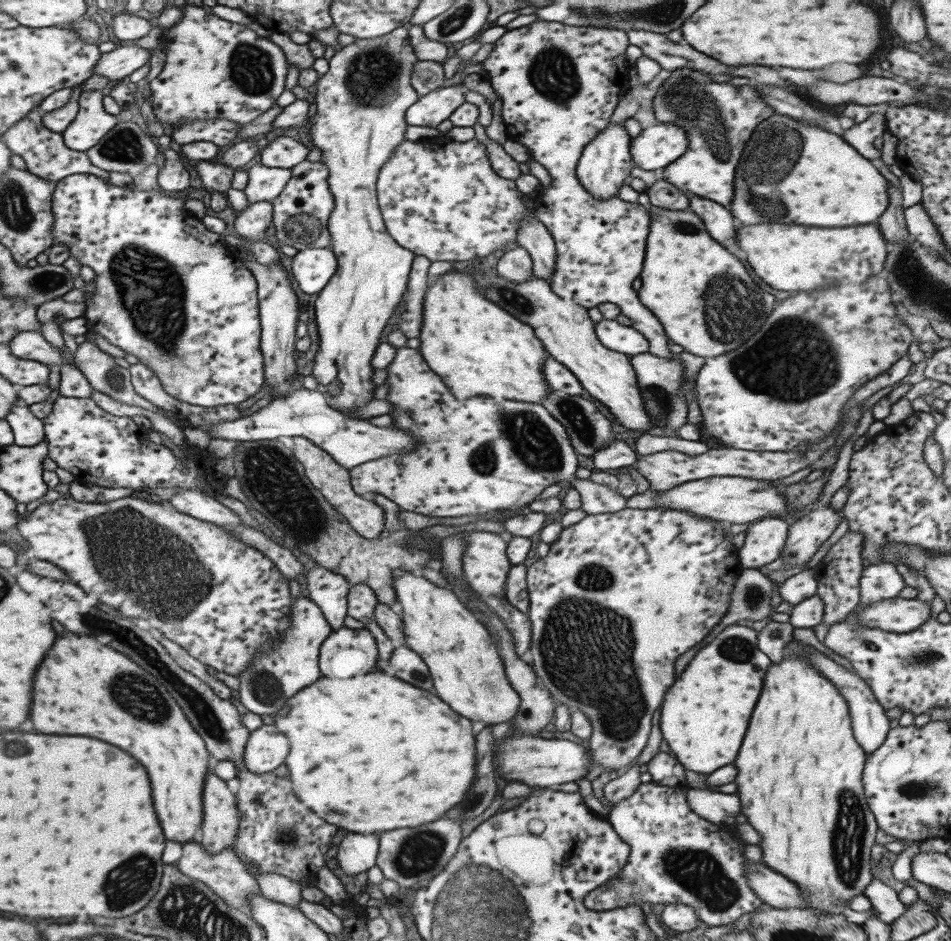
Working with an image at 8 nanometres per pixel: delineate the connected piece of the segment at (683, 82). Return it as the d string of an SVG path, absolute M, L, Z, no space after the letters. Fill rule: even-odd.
M669 70L668 78L659 85L650 100L653 117L659 123L679 125L685 131L687 146L682 156L662 171L662 179L681 191L727 206L733 198L735 168L753 129L765 118L776 114L755 96L751 86L729 86L713 82L711 75L699 70Z

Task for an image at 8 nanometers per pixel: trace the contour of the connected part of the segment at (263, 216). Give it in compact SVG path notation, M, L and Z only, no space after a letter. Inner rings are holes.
M271 201L249 203L234 218L236 234L247 241L259 241L265 237L265 229L272 225Z

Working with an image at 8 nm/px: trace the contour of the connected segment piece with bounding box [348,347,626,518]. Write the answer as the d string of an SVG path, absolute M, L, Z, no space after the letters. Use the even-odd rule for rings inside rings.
M409 347L395 348L393 361L386 366L385 370L387 371L387 379L384 383L389 385L389 393L386 401L394 406L394 409L387 415L391 415L394 419L393 428L397 428L397 426L399 426L399 428L409 428L409 430L411 430L410 434L415 432L415 436L419 438L421 446L419 446L415 452L411 450L411 452L407 452L407 454L381 456L381 458L377 458L377 460L369 460L348 469L351 488L353 488L356 494L364 497L371 494L379 494L389 499L393 504L396 504L399 509L403 509L403 511L413 511L417 512L417 514L424 514L425 516L437 516L437 518L451 518L455 516L479 514L486 511L487 513L493 513L493 511L516 509L516 506L527 506L536 500L536 496L538 496L546 486L556 483L561 485L568 484L574 480L574 489L583 504L581 509L585 511L587 515L614 513L626 507L626 499L620 496L616 489L611 489L611 487L607 487L607 485L593 483L593 481L589 479L577 479L575 477L575 470L577 468L576 452L569 443L563 426L559 424L557 420L554 420L553 416L551 416L543 406L539 404L517 403L509 400L496 402L496 400L489 399L488 397L485 397L485 400L483 400L483 398L457 400L455 395L441 383L441 378L439 378L437 374L434 374L433 370L427 366L427 362L423 360L421 353L419 353L417 349L411 349Z

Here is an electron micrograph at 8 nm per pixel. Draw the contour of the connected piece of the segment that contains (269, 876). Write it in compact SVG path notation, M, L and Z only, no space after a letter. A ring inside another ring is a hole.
M255 868L252 877L259 886L262 896L272 902L299 909L301 886L275 873L258 873Z

